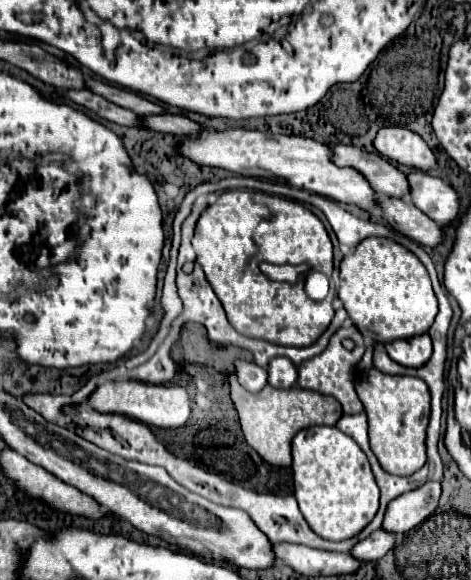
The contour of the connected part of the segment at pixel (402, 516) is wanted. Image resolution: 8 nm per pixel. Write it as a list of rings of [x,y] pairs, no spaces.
[[[427,482],[425,486],[409,494],[401,494],[397,500],[389,502],[383,528],[397,534],[415,528],[437,510],[439,498],[441,498],[441,482]]]

